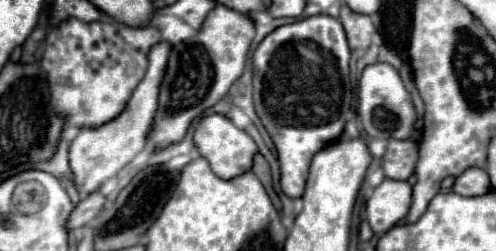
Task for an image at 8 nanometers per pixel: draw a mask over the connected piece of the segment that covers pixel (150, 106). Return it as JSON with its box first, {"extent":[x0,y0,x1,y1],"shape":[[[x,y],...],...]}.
{"extent":[69,43,171,193],"shape":[[[157,43],[151,49],[147,73],[137,85],[137,89],[133,91],[125,111],[117,119],[97,129],[81,129],[79,135],[71,141],[69,167],[71,167],[73,183],[77,185],[79,191],[95,193],[97,189],[101,189],[105,181],[115,177],[127,163],[135,159],[137,153],[145,149],[147,135],[151,133],[151,127],[153,127],[153,113],[157,111],[157,85],[161,83],[161,73],[165,73],[165,61],[169,57],[169,49],[171,45],[167,43]]]}

